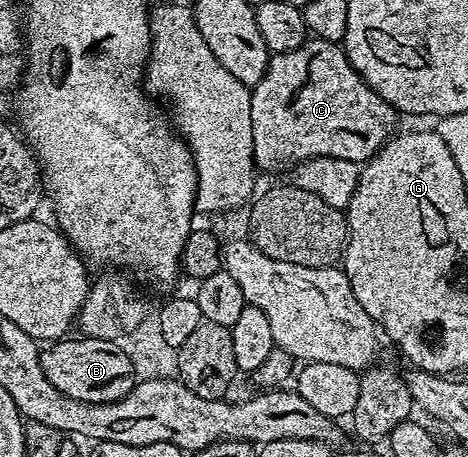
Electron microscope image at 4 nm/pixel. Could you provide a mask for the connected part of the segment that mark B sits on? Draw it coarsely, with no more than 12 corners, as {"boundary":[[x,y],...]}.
{"boundary":[[66,336],[43,376],[71,400],[114,402],[135,385],[111,340]]}

